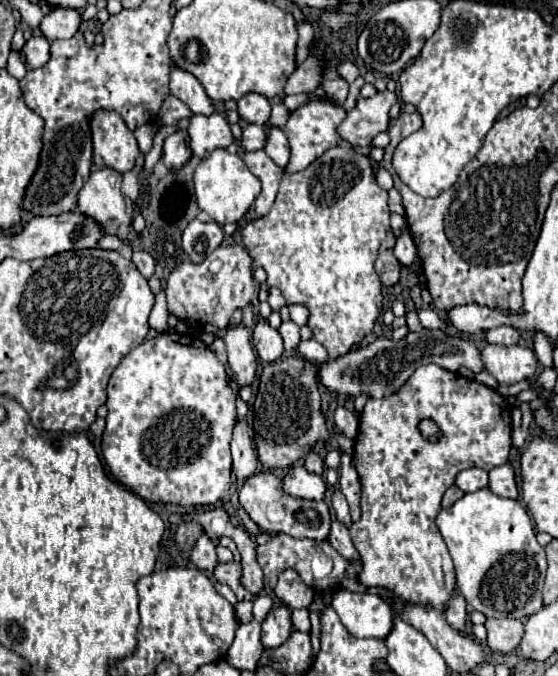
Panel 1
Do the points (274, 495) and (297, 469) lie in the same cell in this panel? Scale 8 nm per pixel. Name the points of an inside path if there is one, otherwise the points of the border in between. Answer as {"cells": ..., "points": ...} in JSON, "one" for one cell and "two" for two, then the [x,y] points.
{"cells":"two","points":[[281,475],[281,478],[283,480],[283,489],[285,490],[285,493],[288,493],[293,497],[300,497],[308,500],[322,501],[326,499]]}

